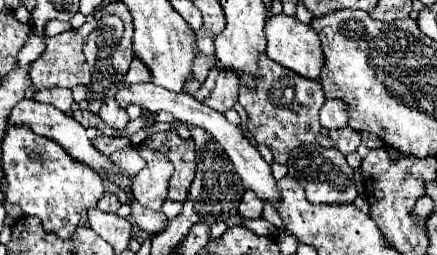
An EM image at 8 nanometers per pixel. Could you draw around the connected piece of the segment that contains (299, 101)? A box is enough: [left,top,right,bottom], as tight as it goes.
[238,53,360,165]

